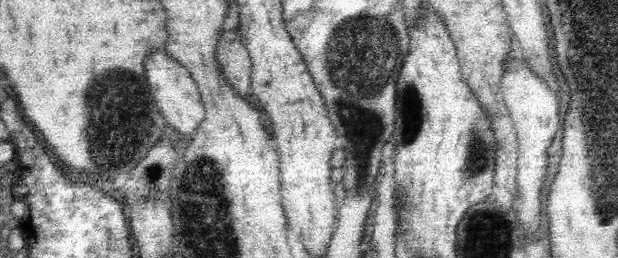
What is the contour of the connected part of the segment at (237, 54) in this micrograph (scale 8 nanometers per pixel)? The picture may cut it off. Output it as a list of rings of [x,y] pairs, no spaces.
[[[237,30],[225,31],[217,42],[217,62],[225,78],[232,83],[236,92],[247,101],[258,106],[258,101],[252,94],[252,61],[241,35]]]

